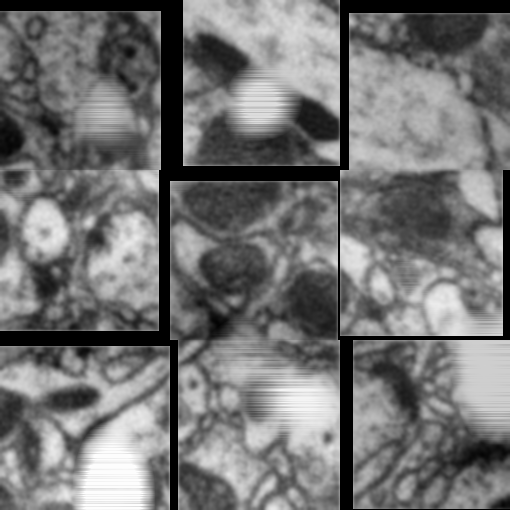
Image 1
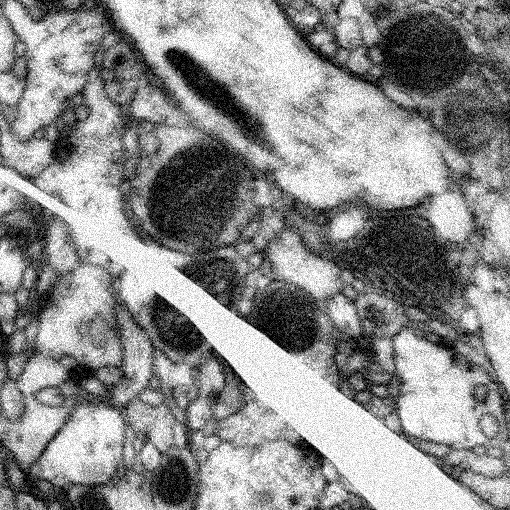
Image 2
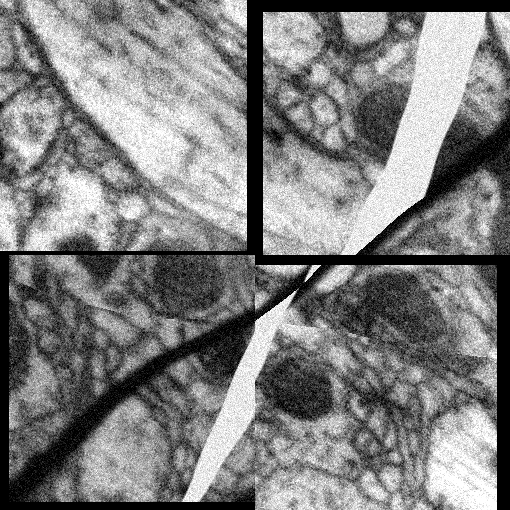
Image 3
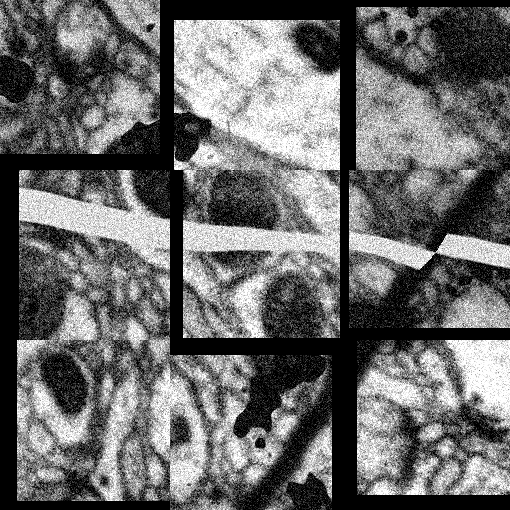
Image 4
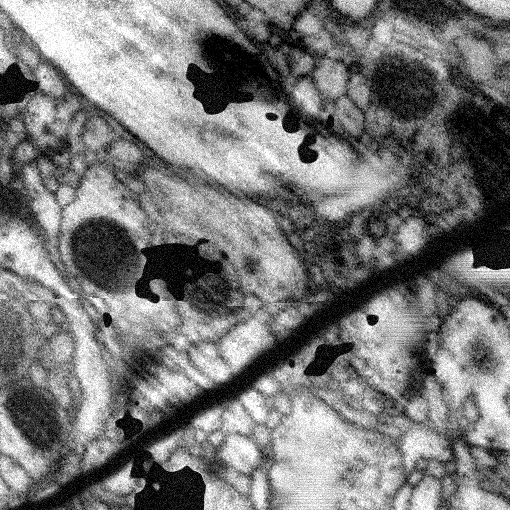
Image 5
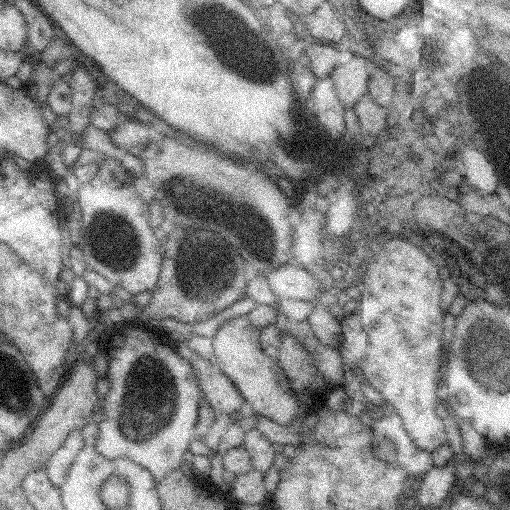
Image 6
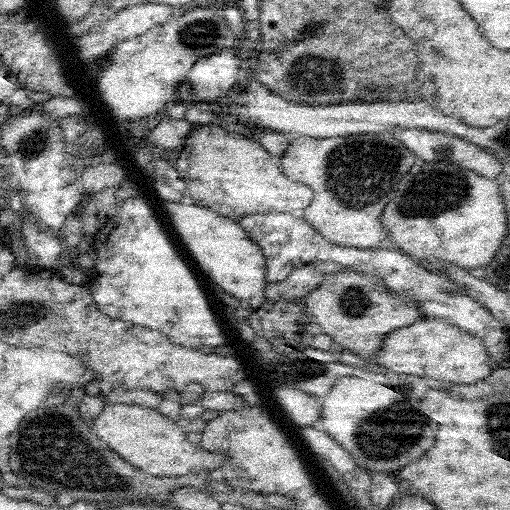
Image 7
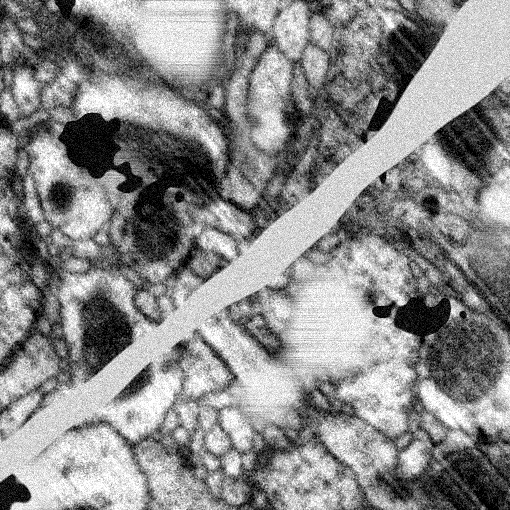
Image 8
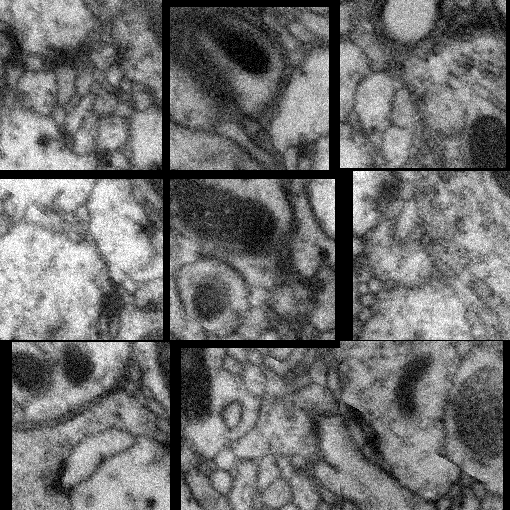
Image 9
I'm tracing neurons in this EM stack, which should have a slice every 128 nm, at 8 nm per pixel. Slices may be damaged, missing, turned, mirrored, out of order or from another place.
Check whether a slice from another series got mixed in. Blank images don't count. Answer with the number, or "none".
7

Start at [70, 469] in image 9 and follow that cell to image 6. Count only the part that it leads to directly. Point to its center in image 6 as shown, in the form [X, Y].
[59, 468]

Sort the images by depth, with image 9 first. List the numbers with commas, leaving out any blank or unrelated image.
9, 8, 6, 5, 4, 3, 2, 1

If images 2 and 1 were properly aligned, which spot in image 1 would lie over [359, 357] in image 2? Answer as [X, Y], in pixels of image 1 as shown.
[391, 321]

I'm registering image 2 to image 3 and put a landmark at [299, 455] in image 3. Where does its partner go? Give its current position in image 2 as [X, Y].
[242, 426]

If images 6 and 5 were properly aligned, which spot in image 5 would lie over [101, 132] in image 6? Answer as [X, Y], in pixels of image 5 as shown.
[84, 148]

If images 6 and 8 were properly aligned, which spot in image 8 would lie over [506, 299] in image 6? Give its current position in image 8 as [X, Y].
[474, 302]

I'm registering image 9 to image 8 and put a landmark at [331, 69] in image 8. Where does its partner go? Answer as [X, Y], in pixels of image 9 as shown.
[412, 143]

